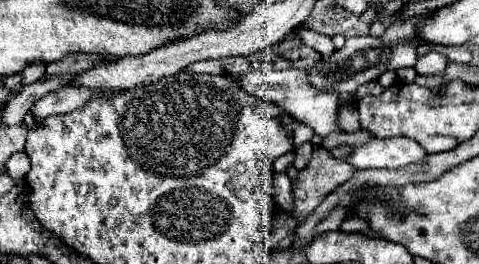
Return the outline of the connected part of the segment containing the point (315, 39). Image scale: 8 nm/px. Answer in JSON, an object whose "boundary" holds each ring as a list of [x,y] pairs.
{"boundary":[[[298,26],[298,28],[294,30],[294,36],[296,36],[298,40],[302,40],[302,44],[306,44],[306,46],[314,48],[316,52],[320,52],[324,58],[330,56],[330,54],[334,52],[334,44],[332,44],[332,40],[330,40],[328,36],[324,36],[324,34],[318,34],[318,32],[310,30],[310,28]]]}

